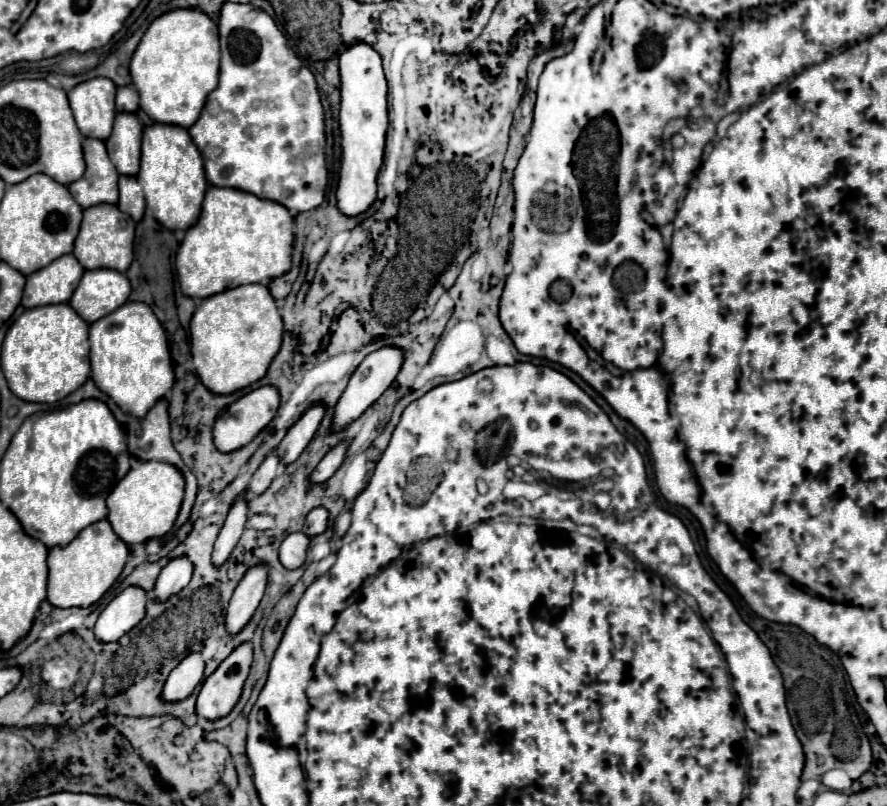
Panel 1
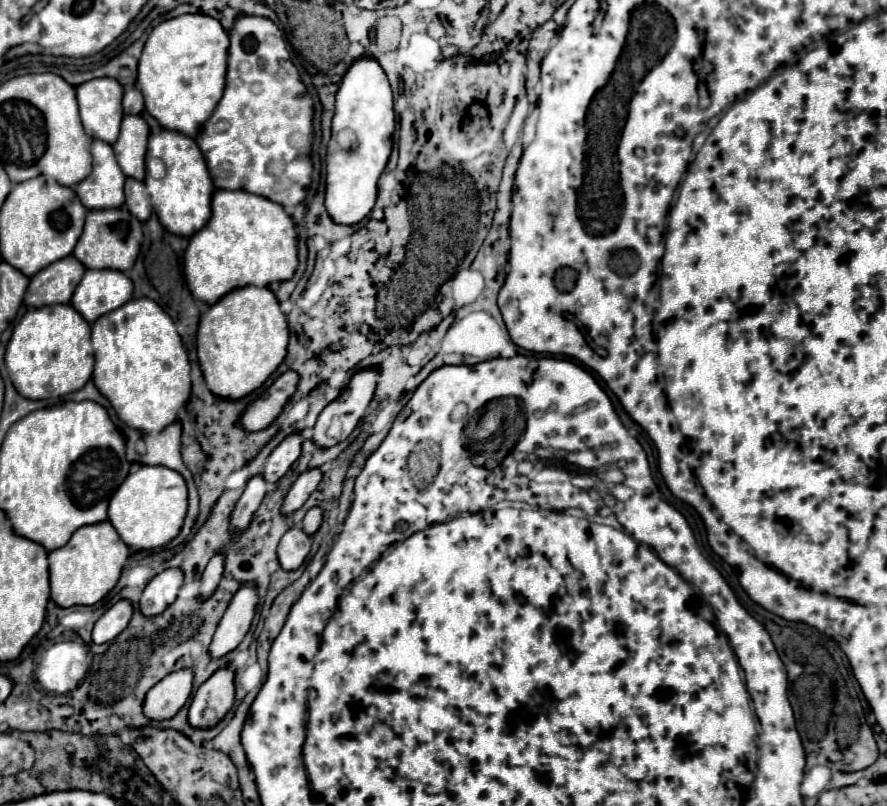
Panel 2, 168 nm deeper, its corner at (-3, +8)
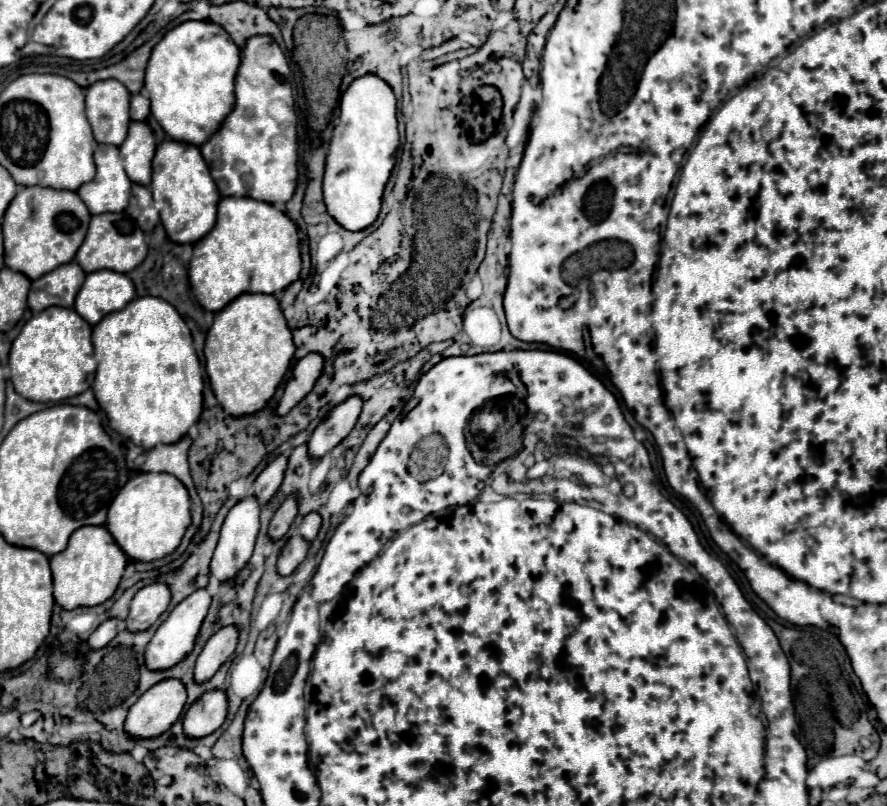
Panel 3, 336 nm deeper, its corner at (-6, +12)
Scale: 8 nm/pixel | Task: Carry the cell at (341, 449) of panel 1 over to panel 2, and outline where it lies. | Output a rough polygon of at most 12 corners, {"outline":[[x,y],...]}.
{"outline":[[321,468],[303,472],[291,486],[281,512],[295,512],[317,490]]}

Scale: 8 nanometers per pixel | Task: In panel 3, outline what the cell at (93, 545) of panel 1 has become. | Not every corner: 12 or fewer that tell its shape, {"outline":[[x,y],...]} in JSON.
{"outline":[[104,526],[50,558],[56,604],[104,604],[128,558]]}

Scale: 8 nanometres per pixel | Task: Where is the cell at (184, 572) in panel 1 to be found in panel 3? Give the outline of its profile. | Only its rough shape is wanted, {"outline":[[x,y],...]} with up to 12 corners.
{"outline":[[164,584],[144,586],[124,620],[130,632],[148,630],[168,608]]}

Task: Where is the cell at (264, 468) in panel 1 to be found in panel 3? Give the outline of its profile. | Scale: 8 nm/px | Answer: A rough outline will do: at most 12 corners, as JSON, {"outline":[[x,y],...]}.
{"outline":[[254,496],[226,516],[210,562],[210,588],[250,560],[260,504]]}

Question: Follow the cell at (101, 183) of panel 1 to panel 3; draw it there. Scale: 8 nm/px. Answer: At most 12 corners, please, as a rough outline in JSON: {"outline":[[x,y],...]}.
{"outline":[[116,146],[94,152],[96,176],[78,188],[92,214],[122,212],[130,178]]}

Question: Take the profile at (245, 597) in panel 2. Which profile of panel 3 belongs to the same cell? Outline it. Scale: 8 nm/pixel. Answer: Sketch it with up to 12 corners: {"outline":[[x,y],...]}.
{"outline":[[236,628],[216,632],[200,652],[194,682],[208,682],[232,656]]}

